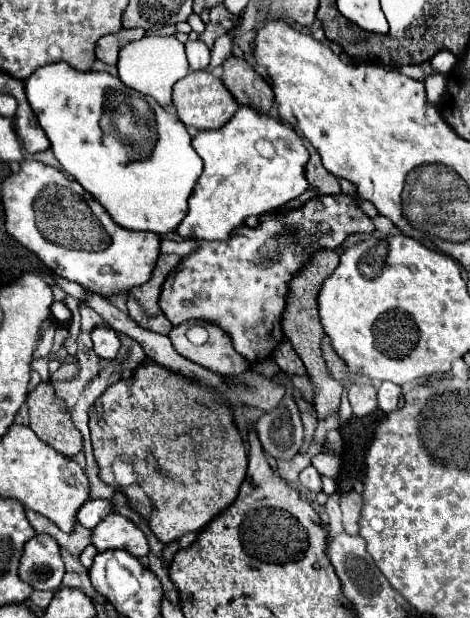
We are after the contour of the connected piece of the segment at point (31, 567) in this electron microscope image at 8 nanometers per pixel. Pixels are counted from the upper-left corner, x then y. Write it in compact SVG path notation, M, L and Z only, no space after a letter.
M37 535L25 543L19 577L33 589L57 591L65 575L59 545L49 535Z

